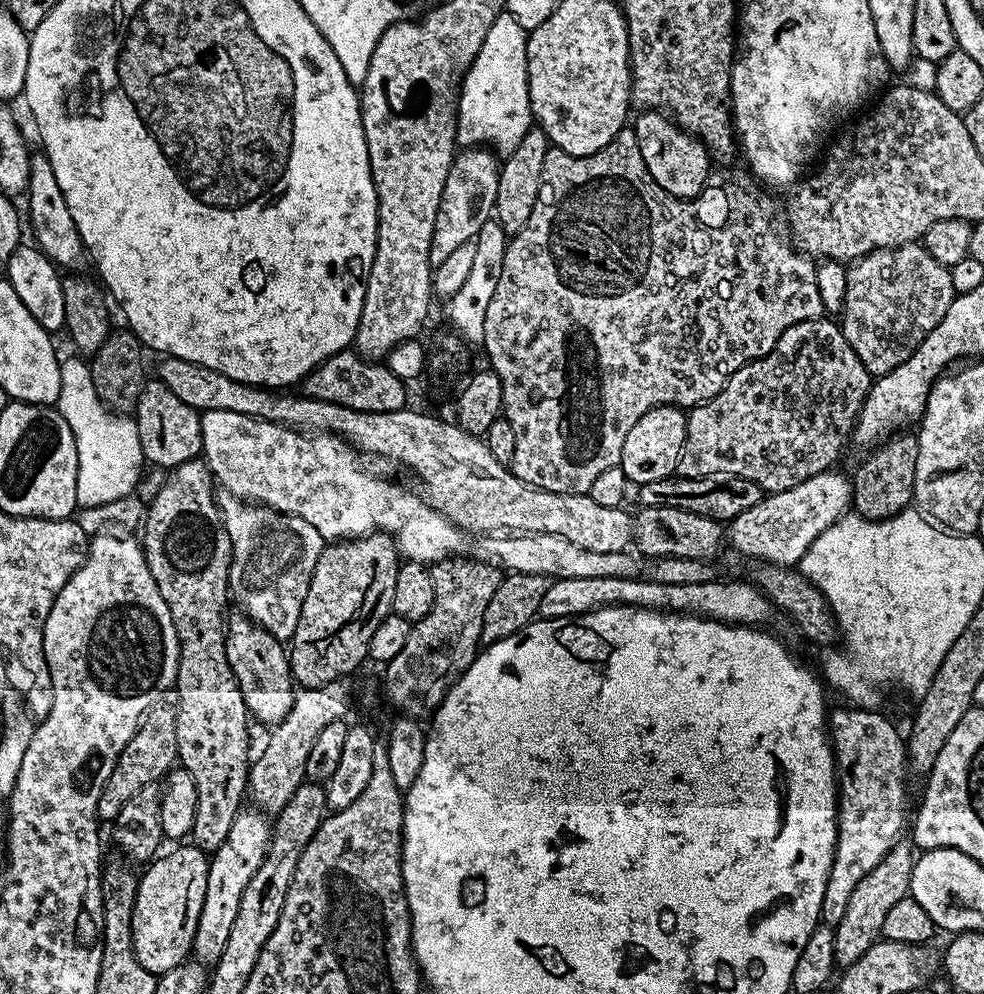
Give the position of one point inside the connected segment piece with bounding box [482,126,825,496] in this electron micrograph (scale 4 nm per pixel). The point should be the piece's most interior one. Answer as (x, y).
(615, 298)

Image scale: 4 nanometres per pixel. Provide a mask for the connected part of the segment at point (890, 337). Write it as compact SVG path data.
M920 242L897 248L879 248L861 256L848 268L846 286L842 313L844 337L846 342L850 342L854 354L858 354L862 366L866 366L873 377L885 376L890 370L902 366L902 362L918 350L922 338L926 338L926 334L942 322L946 310L950 310L950 302L957 296L952 285L952 269L938 262L938 258L931 256Z

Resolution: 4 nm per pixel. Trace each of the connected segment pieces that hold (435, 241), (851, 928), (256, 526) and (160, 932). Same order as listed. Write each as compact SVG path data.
M477 146L457 151L456 157L452 159L450 174L446 174L442 202L438 202L438 218L434 218L434 238L430 238L430 262L433 269L442 266L446 257L458 250L462 242L475 240L482 224L493 219L499 177L500 164L487 147Z
M906 840L896 842L882 862L874 866L862 881L858 882L854 891L850 894L849 905L842 914L842 921L834 926L835 934L834 952L837 967L849 968L854 962L866 954L870 948L881 937L883 919L887 911L900 902L902 898L909 895L912 885L912 876L915 872L916 852L913 845Z
M223 490L217 491L215 497L224 519L226 534L230 534L232 543L228 591L234 604L236 600L235 607L258 627L265 628L274 638L283 642L291 641L298 626L298 618L302 614L302 602L306 602L306 590L310 586L314 566L326 547L322 534L318 534L318 530L314 530L314 526L310 526L310 522L306 522L301 516L291 516L285 512L276 512L273 508L265 508L263 504L240 500Z
M176 846L173 852L165 851L163 854L157 855L155 859L147 865L148 868L139 877L140 885L136 891L136 901L134 902L134 910L132 911L132 945L134 946L134 954L138 958L138 962L142 962L142 966L146 966L146 970L150 970L153 976L159 978L164 973L174 970L174 966L185 963L189 959L192 951L192 943L194 942L194 934L198 926L198 918L202 914L202 902L206 898L206 878L208 877L208 861L209 857L202 849L195 846L187 846L188 848L180 848L184 846Z

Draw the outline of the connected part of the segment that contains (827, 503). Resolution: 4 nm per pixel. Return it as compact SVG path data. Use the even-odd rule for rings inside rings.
M836 471L819 472L814 478L806 478L806 482L798 482L798 486L790 486L790 490L765 495L750 510L742 510L730 521L726 532L730 548L732 544L734 551L749 556L752 562L799 565L814 538L849 511L854 484Z

